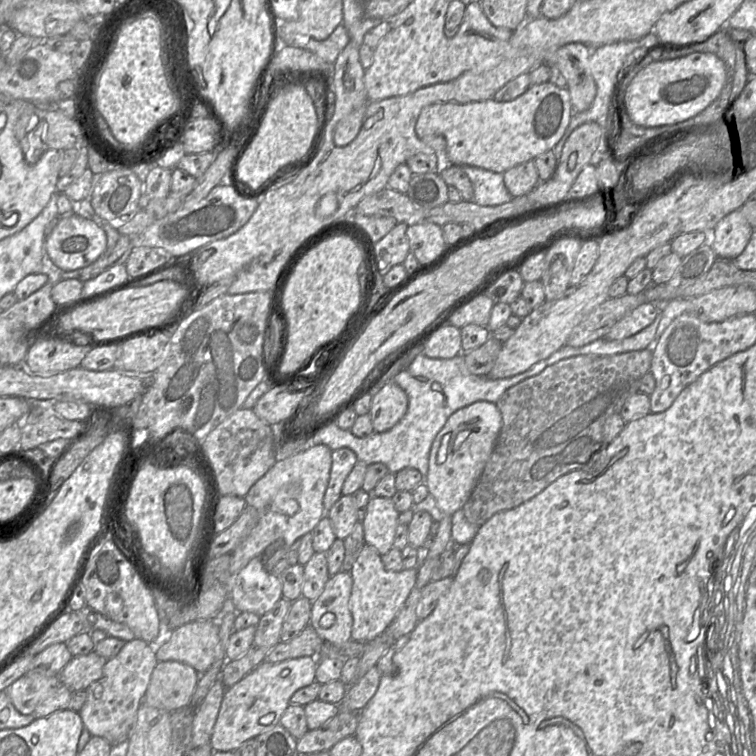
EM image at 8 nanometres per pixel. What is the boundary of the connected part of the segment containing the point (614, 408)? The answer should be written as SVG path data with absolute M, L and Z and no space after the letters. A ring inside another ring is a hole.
M651 348L630 351L611 356L579 355L560 360L557 363L546 367L538 375L527 378L507 389L495 403L502 416L502 427L495 447L468 501L462 507L468 522L473 525L481 526L494 514L515 508L520 504L530 500L560 476L577 469L591 470L592 467L598 462L599 453L608 445L603 436L603 425L606 419L613 414L620 414L625 401L635 393L640 393L639 381L645 374L650 373L651 361Z

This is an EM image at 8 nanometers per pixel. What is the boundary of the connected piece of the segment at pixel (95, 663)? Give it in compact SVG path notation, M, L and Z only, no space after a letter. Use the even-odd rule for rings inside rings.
M94 651L72 657L59 674L60 682L72 692L86 690L101 677L106 661Z

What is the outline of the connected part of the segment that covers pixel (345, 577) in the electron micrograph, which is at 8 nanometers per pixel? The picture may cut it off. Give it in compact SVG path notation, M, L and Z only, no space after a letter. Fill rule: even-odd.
M350 572L330 576L322 594L312 602L310 624L326 644L343 645L352 639L353 616Z

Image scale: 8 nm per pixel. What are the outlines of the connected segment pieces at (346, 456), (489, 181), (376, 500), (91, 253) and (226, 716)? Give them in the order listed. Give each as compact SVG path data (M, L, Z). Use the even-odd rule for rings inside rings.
M339 448L332 452L330 478L323 498L325 513L342 496L343 484L357 462L358 459L355 452L349 448Z
M468 165L462 166L462 169L472 183L476 204L497 206L513 198L504 184L503 174Z
M372 495L362 524L365 543L381 556L393 548L399 514L391 498Z
M61 215L45 229L46 254L63 271L73 271L95 262L106 250L107 235L95 222L79 215Z
M303 656L282 662L264 661L239 682L226 689L210 739L213 751L235 751L245 741L280 723L281 716L291 704L292 695L316 680L318 658Z

